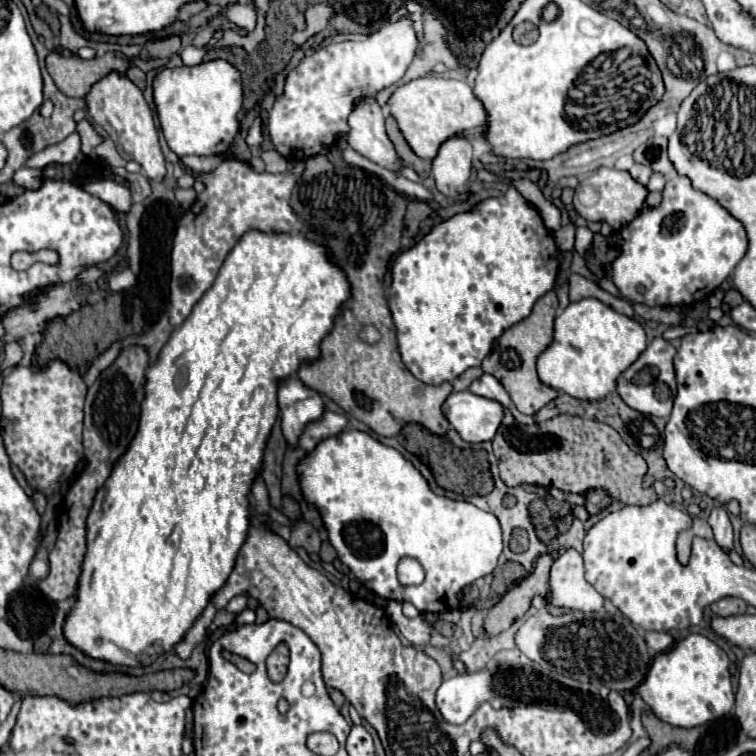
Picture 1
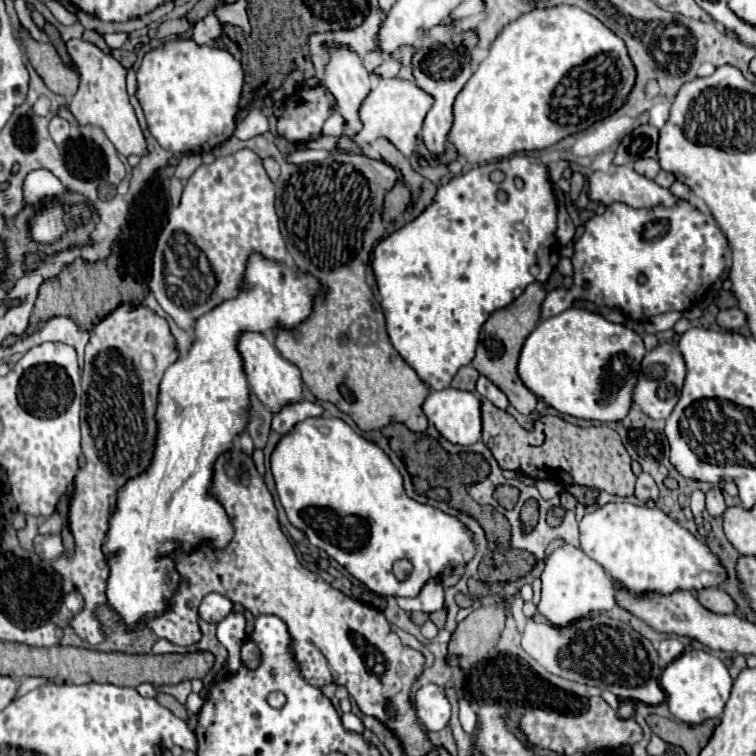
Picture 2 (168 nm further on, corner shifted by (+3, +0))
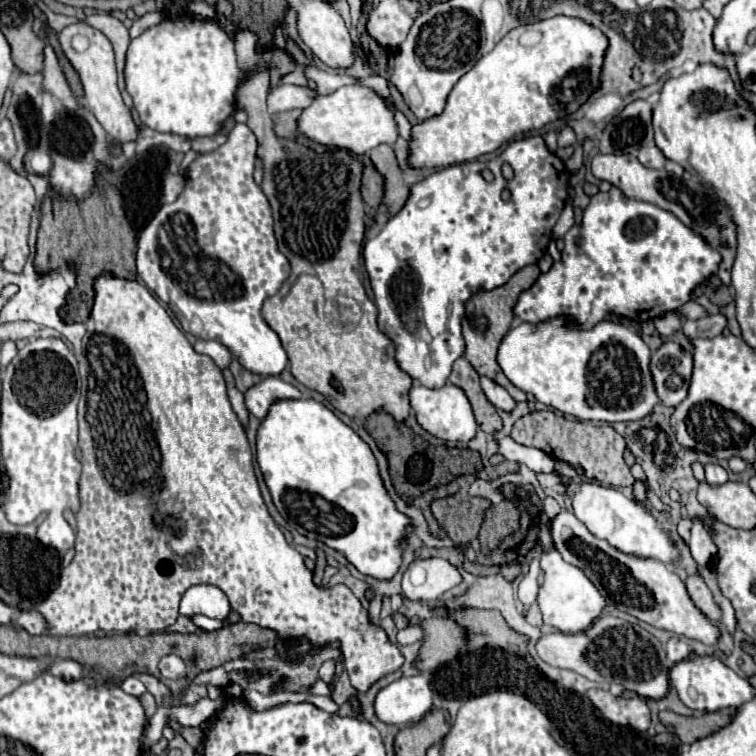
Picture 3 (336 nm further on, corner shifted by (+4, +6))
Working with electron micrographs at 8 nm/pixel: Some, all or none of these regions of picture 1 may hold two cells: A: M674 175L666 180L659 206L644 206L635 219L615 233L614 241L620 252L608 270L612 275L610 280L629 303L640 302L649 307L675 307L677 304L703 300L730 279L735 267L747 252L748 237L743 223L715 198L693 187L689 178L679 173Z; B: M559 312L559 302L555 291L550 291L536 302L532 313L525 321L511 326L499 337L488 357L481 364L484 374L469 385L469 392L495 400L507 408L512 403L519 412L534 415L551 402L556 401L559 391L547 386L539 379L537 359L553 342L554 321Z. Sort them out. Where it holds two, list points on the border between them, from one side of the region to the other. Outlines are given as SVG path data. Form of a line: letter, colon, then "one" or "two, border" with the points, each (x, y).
A: one
B: two, border (484, 373), (489, 372), (501, 384), (512, 402)

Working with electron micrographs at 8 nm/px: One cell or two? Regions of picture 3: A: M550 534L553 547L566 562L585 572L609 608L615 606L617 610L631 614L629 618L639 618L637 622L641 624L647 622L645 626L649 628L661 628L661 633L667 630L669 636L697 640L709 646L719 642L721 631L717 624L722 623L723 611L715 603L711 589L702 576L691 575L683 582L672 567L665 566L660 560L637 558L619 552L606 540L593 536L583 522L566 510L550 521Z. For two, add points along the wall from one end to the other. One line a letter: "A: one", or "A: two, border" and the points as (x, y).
A: two, border (684, 582), (690, 599), (716, 624)

